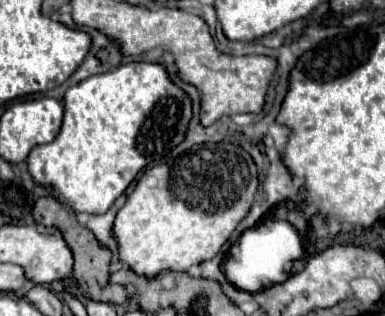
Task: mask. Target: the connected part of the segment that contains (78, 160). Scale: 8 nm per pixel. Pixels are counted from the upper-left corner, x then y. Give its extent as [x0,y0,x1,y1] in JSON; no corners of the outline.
[26,61,192,213]

